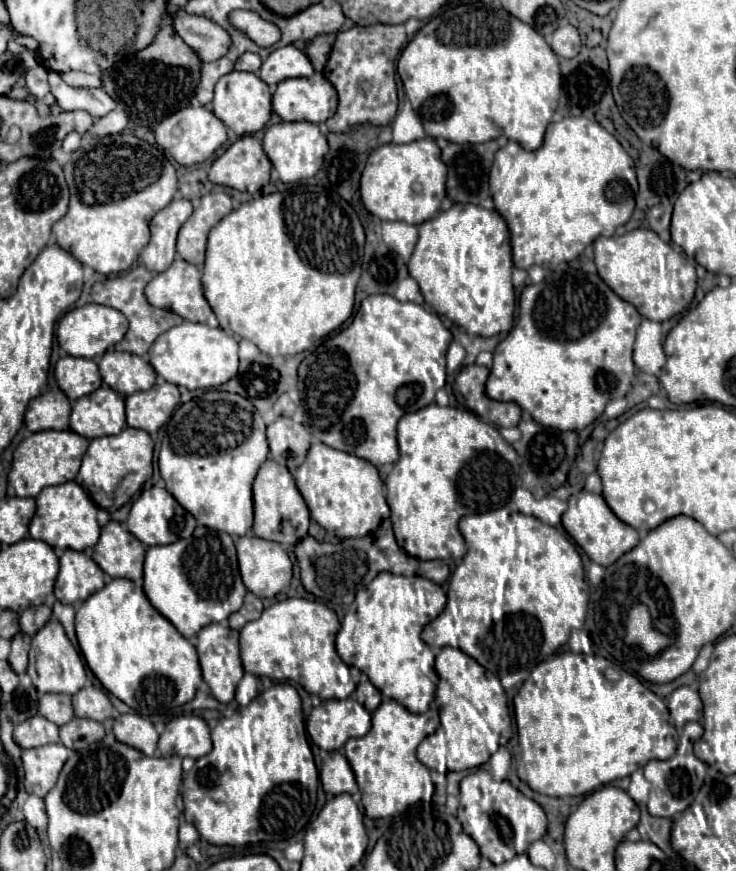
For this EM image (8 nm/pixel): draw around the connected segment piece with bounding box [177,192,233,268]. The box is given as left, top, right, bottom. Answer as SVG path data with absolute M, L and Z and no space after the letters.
M225 192L205 194L201 198L199 208L195 208L191 218L179 230L179 238L177 238L179 256L197 268L203 268L207 234L231 210L233 210L231 198Z

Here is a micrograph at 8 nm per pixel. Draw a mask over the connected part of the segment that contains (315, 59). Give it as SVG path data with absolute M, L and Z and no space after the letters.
M319 34L319 36L315 36L315 38L307 44L305 54L309 56L309 60L311 60L311 64L313 64L313 68L315 68L317 72L321 72L321 70L325 68L333 42L335 42L335 34Z

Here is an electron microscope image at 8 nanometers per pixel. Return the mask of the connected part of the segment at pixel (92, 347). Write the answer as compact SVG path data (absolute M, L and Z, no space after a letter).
M85 304L81 308L69 310L61 318L57 326L57 342L69 356L95 358L111 350L123 338L125 332L127 332L127 318L123 318L119 310L109 308L109 306L99 306L99 304Z

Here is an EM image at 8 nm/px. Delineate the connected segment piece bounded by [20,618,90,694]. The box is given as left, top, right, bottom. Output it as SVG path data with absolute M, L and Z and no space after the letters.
M49 620L47 626L43 626L43 630L39 630L31 639L31 647L29 651L28 667L37 667L37 674L30 676L28 672L20 675L20 682L23 678L27 678L29 682L39 681L37 690L39 692L57 692L57 694L75 694L82 688L90 685L86 673L86 667L79 656L79 652L73 648L73 644L69 642L63 626L59 620Z

